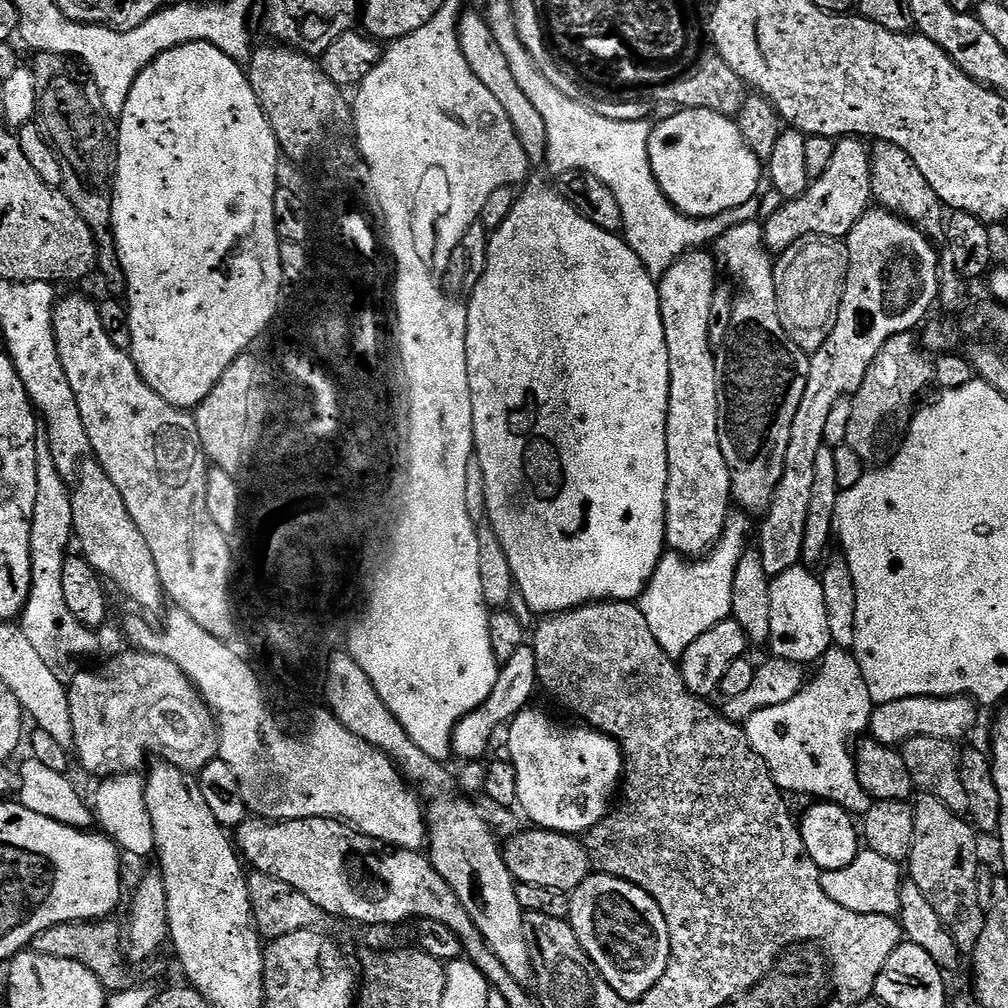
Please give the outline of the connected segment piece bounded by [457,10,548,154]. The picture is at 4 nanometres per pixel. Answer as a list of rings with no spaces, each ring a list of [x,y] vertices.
[[[465,11],[460,18],[457,34],[462,54],[474,76],[486,86],[486,90],[490,90],[490,94],[494,94],[494,98],[498,98],[498,106],[502,106],[506,110],[525,153],[543,153],[548,147],[546,122],[542,122],[542,114],[538,114],[538,110],[531,105],[530,98],[526,98],[526,94],[522,94],[522,86],[518,86],[518,82],[514,82],[510,62],[506,62],[506,54],[502,54],[501,48],[498,47],[498,38],[492,33],[491,23],[479,11],[476,11],[477,13],[474,11]]]

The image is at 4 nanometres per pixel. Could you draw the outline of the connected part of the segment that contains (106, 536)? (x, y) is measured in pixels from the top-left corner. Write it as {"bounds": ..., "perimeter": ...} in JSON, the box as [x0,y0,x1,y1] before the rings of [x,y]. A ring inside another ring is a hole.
{"bounds":[71,458,166,612],"perimeter":[[[92,458],[80,465],[74,483],[76,488],[74,484],[71,489],[74,510],[72,530],[78,544],[80,540],[79,551],[84,559],[126,599],[133,600],[138,607],[148,612],[158,611],[166,604],[164,587],[158,578],[158,566],[154,566],[154,554],[150,554],[150,546],[146,546],[142,530],[138,530],[138,526],[134,526],[134,518],[130,518],[130,510],[126,510],[126,502],[122,502],[118,486],[110,482],[106,470]]]}

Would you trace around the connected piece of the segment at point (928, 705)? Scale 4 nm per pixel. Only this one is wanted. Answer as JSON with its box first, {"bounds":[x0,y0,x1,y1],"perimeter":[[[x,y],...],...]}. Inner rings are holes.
{"bounds":[868,696,976,746],"perimeter":[[[966,696],[898,698],[898,702],[886,702],[873,707],[868,732],[871,739],[891,746],[903,746],[907,740],[915,736],[960,742],[960,739],[975,726],[976,711],[976,701]]]}

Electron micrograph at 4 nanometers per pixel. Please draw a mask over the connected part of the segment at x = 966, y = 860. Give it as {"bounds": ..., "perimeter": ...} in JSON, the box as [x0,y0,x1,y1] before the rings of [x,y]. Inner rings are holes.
{"bounds":[906,792,985,950],"perimeter":[[[920,792],[915,797],[912,813],[914,842],[906,861],[907,875],[916,883],[918,890],[926,894],[926,902],[934,906],[934,914],[942,918],[958,947],[962,950],[971,950],[976,947],[978,938],[982,938],[985,909],[982,903],[982,888],[980,892],[980,884],[976,881],[976,875],[980,872],[980,852],[976,849],[978,833],[963,815],[950,811],[941,800],[934,798],[929,792]]]}

